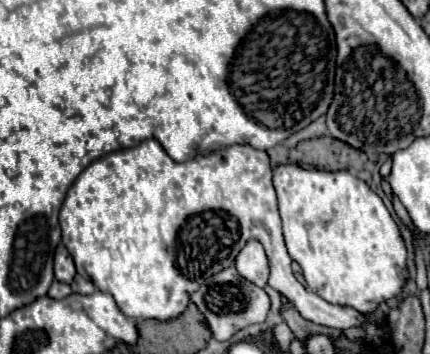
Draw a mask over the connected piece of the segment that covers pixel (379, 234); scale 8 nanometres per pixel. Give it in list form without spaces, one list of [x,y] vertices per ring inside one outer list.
[[[288,162],[274,166],[272,184],[278,194],[286,250],[290,258],[300,264],[308,288],[312,288],[320,298],[332,304],[352,306],[358,312],[372,312],[378,308],[378,302],[374,300],[388,300],[402,290],[408,276],[404,240],[384,202],[364,180],[356,178],[348,170],[306,170]]]

